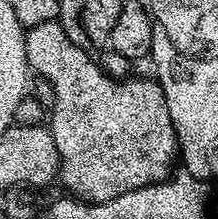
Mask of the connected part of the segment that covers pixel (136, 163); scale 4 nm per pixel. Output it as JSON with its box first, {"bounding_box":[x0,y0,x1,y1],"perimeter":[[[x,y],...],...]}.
{"bounding_box":[25,20,179,203],"perimeter":[[[57,20],[45,21],[39,25],[31,25],[25,30],[26,35],[26,64],[31,70],[34,69],[50,84],[50,89],[54,92],[54,110],[48,113],[48,128],[52,139],[56,139],[56,151],[58,152],[58,164],[60,166],[60,181],[66,184],[65,192],[81,199],[87,203],[95,201],[111,201],[125,193],[136,193],[140,187],[154,185],[158,181],[167,180],[175,168],[174,159],[179,156],[179,148],[176,131],[173,129],[172,117],[169,115],[168,103],[165,102],[164,91],[158,82],[149,77],[127,76],[125,79],[115,79],[109,77],[97,60],[94,61],[87,50],[81,49],[68,35],[64,35],[61,24]]]}

